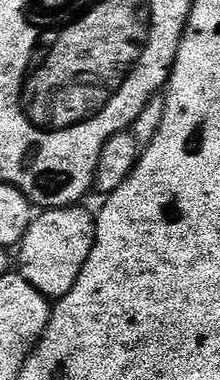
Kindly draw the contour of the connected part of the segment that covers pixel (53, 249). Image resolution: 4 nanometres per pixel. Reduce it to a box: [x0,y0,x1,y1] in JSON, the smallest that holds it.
[18,206,96,301]

